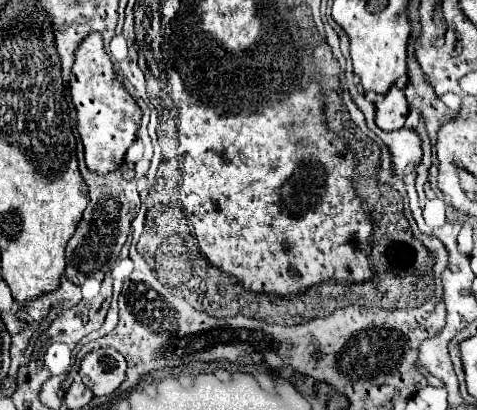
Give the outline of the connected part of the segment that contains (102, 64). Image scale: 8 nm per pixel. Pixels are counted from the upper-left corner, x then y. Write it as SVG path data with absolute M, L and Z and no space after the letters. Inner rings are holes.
M97 31L87 35L79 51L75 51L75 61L69 79L69 93L77 111L77 131L85 147L87 167L99 175L115 171L137 137L141 125L141 107L117 79L113 63L105 53L103 39Z

